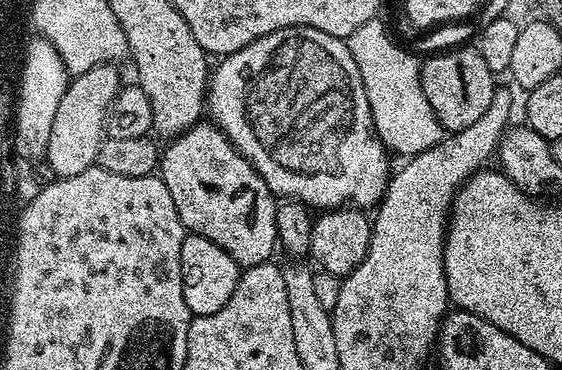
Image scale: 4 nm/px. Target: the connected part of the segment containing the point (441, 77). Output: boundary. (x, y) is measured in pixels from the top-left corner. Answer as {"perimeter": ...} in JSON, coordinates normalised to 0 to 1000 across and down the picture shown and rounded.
{"perimeter":[[[813,127],[778,141],[760,151],[747,184],[754,259],[795,362],[817,359],[826,354],[826,343],[840,343],[840,332],[847,332],[847,322],[854,322],[854,311],[875,289],[883,200],[868,192],[849,130]]]}

